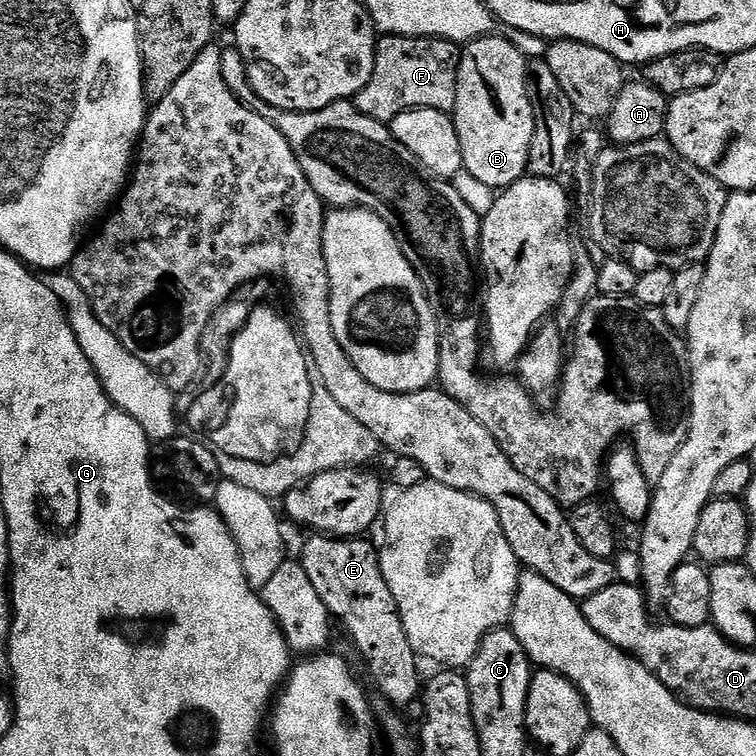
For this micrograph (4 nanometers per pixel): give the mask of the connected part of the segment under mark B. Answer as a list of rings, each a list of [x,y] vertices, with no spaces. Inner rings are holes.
[[[493,34],[467,41],[460,54],[458,70],[458,94],[454,119],[458,130],[458,140],[462,142],[464,171],[474,174],[493,190],[509,188],[514,182],[523,180],[528,172],[530,146],[536,130],[536,108],[532,104],[528,66],[530,60],[510,42],[507,35]]]

